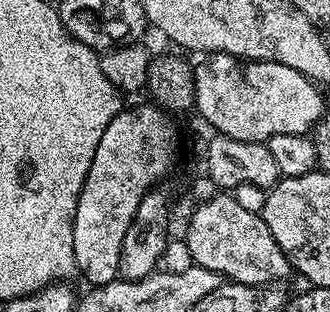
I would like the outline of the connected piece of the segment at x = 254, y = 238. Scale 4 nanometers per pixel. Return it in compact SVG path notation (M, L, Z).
M212 195L195 206L186 234L193 262L238 285L270 285L293 276L289 254L274 243L274 235L270 235L263 216L232 197L235 196Z

